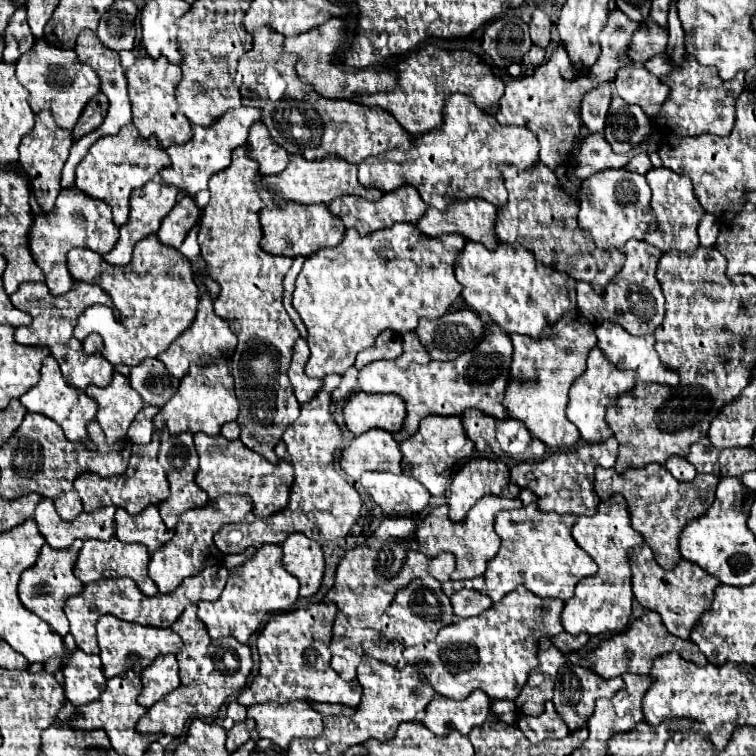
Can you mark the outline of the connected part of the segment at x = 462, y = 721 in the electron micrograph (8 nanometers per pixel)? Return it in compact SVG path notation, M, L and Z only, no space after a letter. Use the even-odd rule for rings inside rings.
M473 691L467 699L455 701L447 697L435 697L421 719L435 735L443 735L447 725L467 735L473 727L479 727L491 713L491 699L483 691Z

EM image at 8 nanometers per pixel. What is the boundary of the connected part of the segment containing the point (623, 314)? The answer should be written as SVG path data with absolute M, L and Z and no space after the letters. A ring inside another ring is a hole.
M629 239L623 251L625 249L627 249L627 263L605 287L583 281L577 283L577 305L579 311L591 323L595 321L599 325L603 321L613 321L619 323L631 335L653 335L655 329L665 319L665 297L655 277L661 251L639 239Z

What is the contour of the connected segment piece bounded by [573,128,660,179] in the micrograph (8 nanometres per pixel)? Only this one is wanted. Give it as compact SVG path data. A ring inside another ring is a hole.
M655 128L648 142L638 145L625 155L617 155L617 153L611 151L611 145L605 141L603 135L589 135L581 143L577 167L575 167L573 173L579 179L587 179L587 177L591 177L591 175L595 175L597 171L603 171L603 169L621 169L628 160L638 153L658 151L659 139L659 132Z

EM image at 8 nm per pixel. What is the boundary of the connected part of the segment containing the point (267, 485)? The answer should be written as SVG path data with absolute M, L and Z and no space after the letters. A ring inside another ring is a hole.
M195 433L195 447L199 453L199 469L195 483L207 491L211 499L221 495L249 495L255 505L257 517L269 517L287 505L289 489L293 483L293 467L281 459L277 463L267 461L263 455L245 447L241 439L227 441L223 435Z

